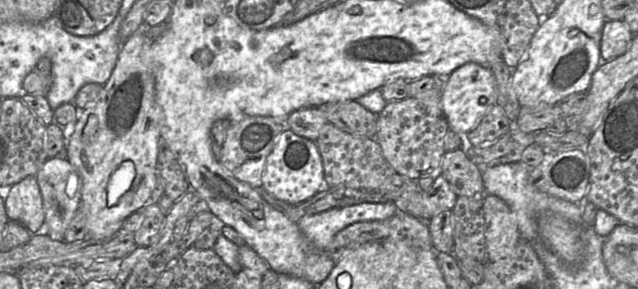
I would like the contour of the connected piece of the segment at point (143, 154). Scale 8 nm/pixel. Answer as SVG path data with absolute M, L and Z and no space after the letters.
M142 24L137 32L122 43L111 77L103 85L94 103L79 110L73 132L66 144L66 159L83 177L81 205L87 217L87 238L102 240L115 235L129 215L149 203L155 187L165 114L156 100L155 77L143 62L143 54L151 48L153 41L148 37L152 27Z

